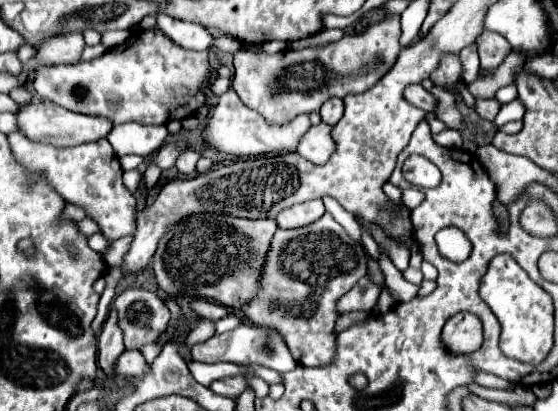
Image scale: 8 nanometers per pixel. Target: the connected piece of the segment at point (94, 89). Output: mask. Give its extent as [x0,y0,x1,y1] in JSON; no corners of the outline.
[35,28,211,126]

